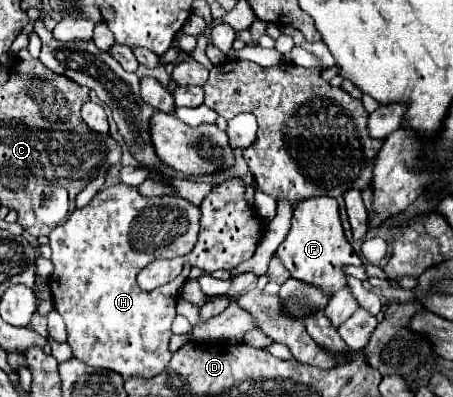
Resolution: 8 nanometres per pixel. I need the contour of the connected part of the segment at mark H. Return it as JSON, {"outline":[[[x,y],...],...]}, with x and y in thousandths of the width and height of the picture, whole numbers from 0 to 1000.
{"outline":[[[274,461],[230,471],[190,521],[163,526],[141,562],[124,567],[124,577],[106,592],[106,617],[115,627],[110,652],[119,662],[119,688],[106,713],[119,743],[119,778],[146,814],[150,869],[159,874],[168,904],[194,914],[199,924],[265,940],[274,960],[291,950],[331,955],[366,929],[380,899],[371,859],[380,849],[375,819],[389,798],[389,748],[415,703],[419,668],[411,662],[384,708],[340,733],[313,733],[300,713],[300,693],[344,652],[415,642],[433,612],[437,577],[442,526],[419,506],[402,496],[313,496],[300,471],[283,471]]]}

